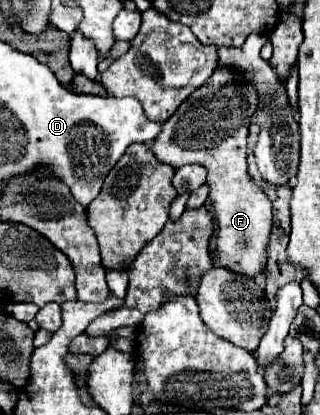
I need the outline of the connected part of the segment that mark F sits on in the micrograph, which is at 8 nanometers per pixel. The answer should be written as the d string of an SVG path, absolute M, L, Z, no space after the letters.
M218 67L210 81L196 89L178 111L162 125L160 135L152 143L158 161L172 167L188 163L200 163L208 169L212 213L216 217L216 251L218 265L256 277L266 267L266 249L272 227L272 207L264 191L260 191L248 175L246 163L246 137L250 127L250 115L256 109L246 95L258 95L254 85L244 77L238 77L234 69Z

